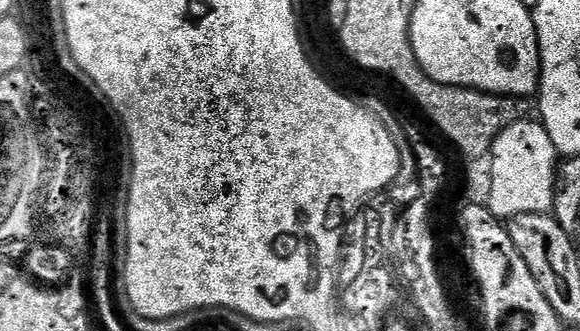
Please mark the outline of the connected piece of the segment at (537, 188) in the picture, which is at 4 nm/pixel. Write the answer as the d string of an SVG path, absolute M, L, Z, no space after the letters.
M541 120L513 122L500 133L490 149L492 159L492 195L488 208L500 219L529 213L550 213L554 190L558 187L560 154Z

